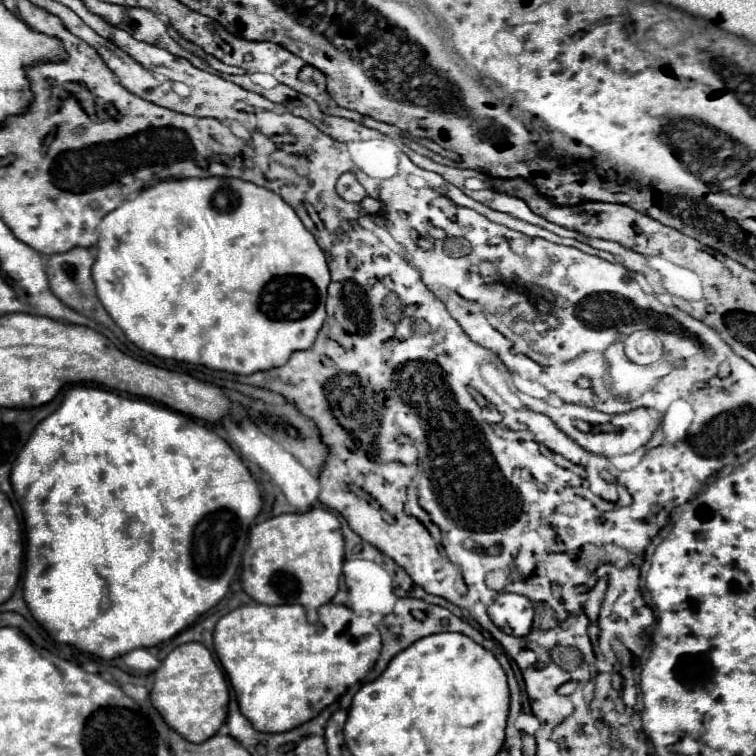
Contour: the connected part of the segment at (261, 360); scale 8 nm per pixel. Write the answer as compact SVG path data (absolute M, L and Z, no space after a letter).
M186 177L176 181L158 181L122 201L120 207L116 207L114 211L106 213L98 225L98 235L98 255L92 265L96 295L104 309L108 309L108 315L114 319L114 323L124 331L128 341L156 357L204 365L208 369L226 371L234 375L252 375L256 371L282 367L294 351L310 349L326 319L324 303L326 287L330 283L326 255L318 247L314 235L302 225L296 211L280 195L266 187L258 187L236 177Z

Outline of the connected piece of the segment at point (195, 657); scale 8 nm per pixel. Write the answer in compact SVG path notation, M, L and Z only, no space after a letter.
M184 643L176 647L152 675L154 685L150 701L174 731L192 743L204 743L208 737L216 735L228 715L230 695L222 669L202 643Z

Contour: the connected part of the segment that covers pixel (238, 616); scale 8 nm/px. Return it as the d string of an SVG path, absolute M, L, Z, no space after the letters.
M252 603L252 605L242 605L232 609L230 613L226 613L214 627L214 651L234 687L240 711L244 713L244 717L250 719L252 725L256 725L256 729L260 729L262 733L282 733L284 729L294 729L296 725L302 725L304 721L310 721L312 717L316 717L324 707L332 705L340 695L344 695L344 691L348 689L348 685L336 685L336 681L362 681L368 671L374 667L378 655L380 655L380 633L378 629L368 623L366 619L358 617L356 613L352 613L350 609L346 609L344 605L334 605L334 603L326 603L318 609L318 621L316 623L308 623L306 619L306 611L302 605L260 605L260 603Z

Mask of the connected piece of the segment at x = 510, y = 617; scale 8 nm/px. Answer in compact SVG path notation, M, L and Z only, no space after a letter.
M498 593L488 607L488 615L496 627L514 637L526 637L532 629L534 605L528 597L518 593Z

